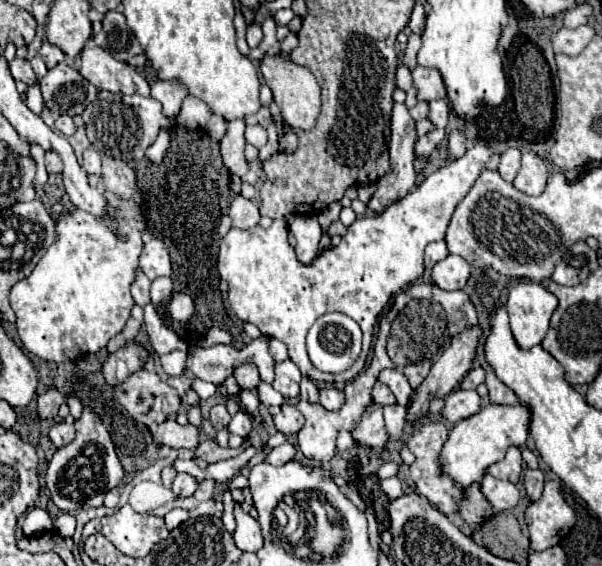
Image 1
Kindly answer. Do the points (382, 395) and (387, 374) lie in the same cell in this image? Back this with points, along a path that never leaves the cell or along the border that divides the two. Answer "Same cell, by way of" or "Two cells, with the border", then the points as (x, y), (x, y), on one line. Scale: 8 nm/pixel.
Two cells, with the border (377, 382), (383, 383), (384, 385), (386, 385), (386, 387), (390, 388), (390, 391), (392, 391), (394, 397), (396, 398), (396, 404)

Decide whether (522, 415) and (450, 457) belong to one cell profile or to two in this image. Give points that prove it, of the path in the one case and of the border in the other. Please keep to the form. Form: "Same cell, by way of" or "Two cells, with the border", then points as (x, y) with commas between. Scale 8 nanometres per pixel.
Same cell, by way of (484, 432)

